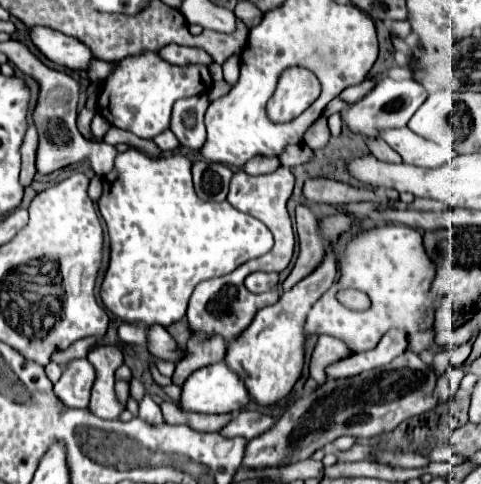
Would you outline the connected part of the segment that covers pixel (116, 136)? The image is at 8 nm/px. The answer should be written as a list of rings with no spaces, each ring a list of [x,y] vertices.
[[[111,127],[111,129],[105,133],[103,141],[105,141],[105,143],[109,143],[109,145],[117,145],[117,143],[129,143],[129,145],[133,145],[133,147],[141,147],[141,149],[149,151],[151,155],[159,155],[159,153],[161,153],[161,151],[159,151],[159,149],[153,145],[153,141],[139,139],[139,137],[135,137],[133,133],[123,131],[123,129],[117,129],[117,127]]]

